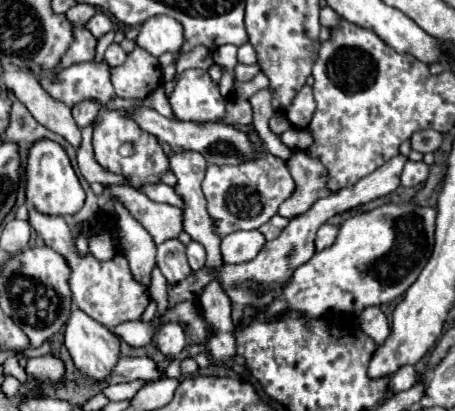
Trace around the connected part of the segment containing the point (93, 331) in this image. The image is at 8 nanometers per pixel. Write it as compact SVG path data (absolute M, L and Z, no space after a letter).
M78 308L72 310L72 316L66 324L66 342L64 344L72 356L74 366L94 382L102 382L120 360L120 338L112 330L104 328L102 324L98 324L96 320L92 320Z

